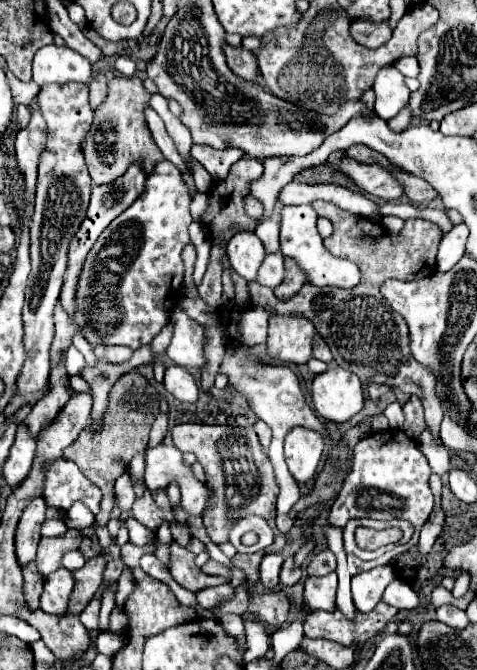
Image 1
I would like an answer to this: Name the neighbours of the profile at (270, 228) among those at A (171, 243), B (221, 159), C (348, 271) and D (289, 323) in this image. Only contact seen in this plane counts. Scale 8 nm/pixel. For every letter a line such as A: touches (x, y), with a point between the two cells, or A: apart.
A: apart
B: apart
C: touches (279, 227)
D: apart

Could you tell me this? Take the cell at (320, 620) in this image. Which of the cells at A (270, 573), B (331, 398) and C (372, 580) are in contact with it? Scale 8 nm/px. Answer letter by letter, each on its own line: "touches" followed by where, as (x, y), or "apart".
A: apart
B: apart
C: touches (371, 610)

